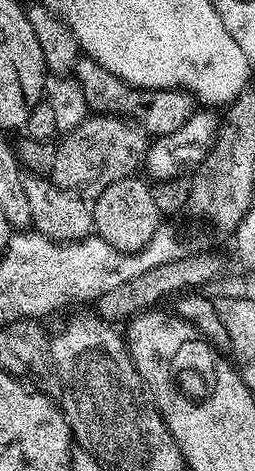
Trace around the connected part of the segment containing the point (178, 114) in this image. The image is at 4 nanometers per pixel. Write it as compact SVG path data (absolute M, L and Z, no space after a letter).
M83 56L75 65L73 76L81 84L85 92L88 111L96 114L116 114L139 123L148 135L160 138L169 136L169 132L177 132L185 120L189 120L197 109L197 99L187 90L172 88L169 90L142 90L139 86L130 86L125 80L113 76L109 68L101 68L97 60Z

